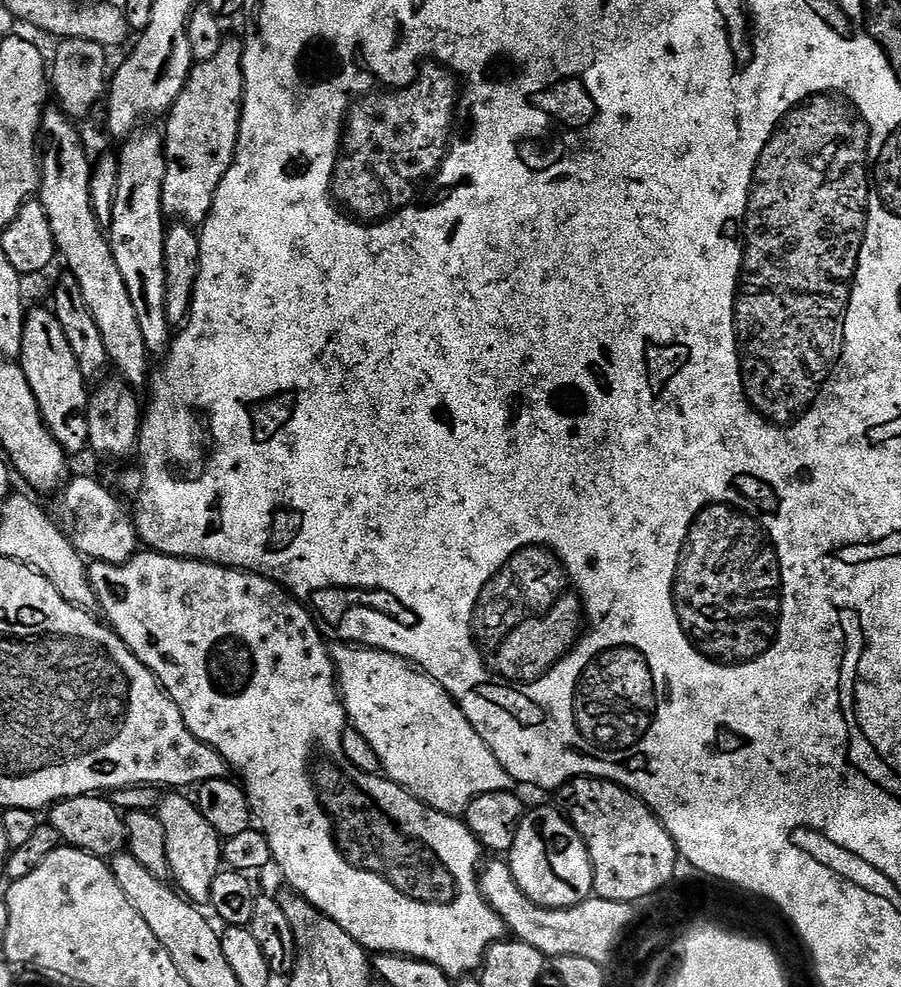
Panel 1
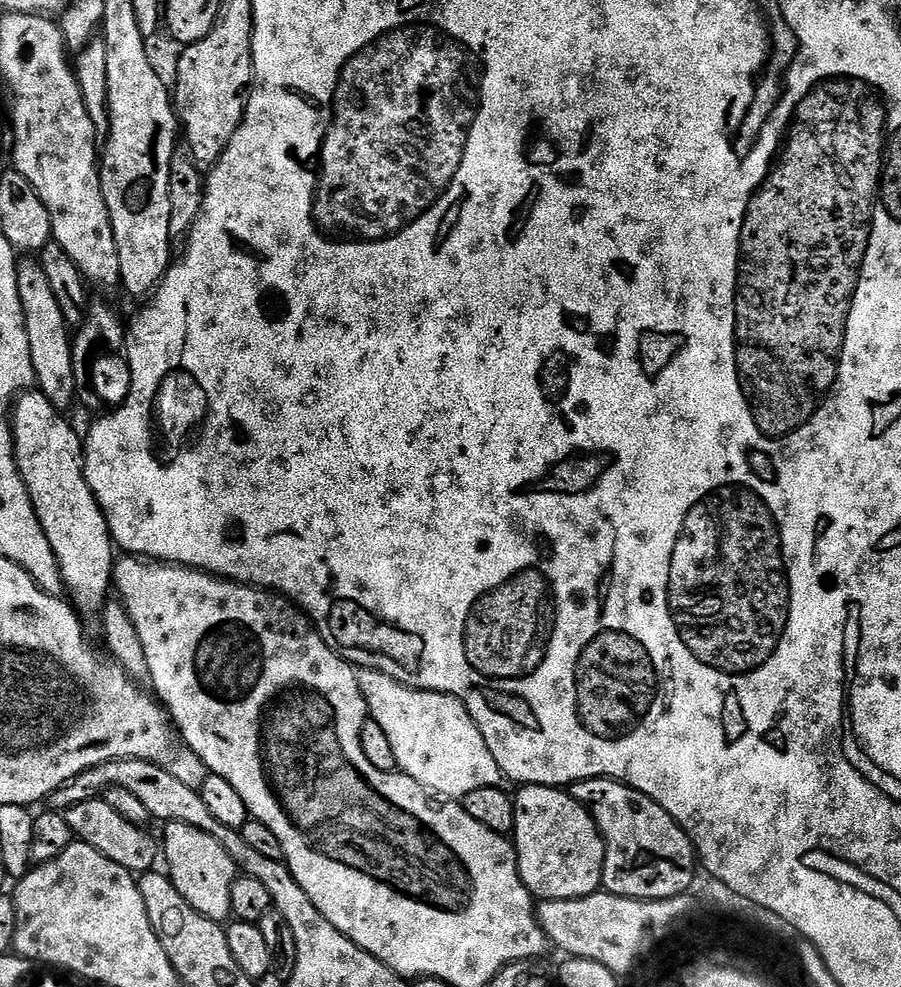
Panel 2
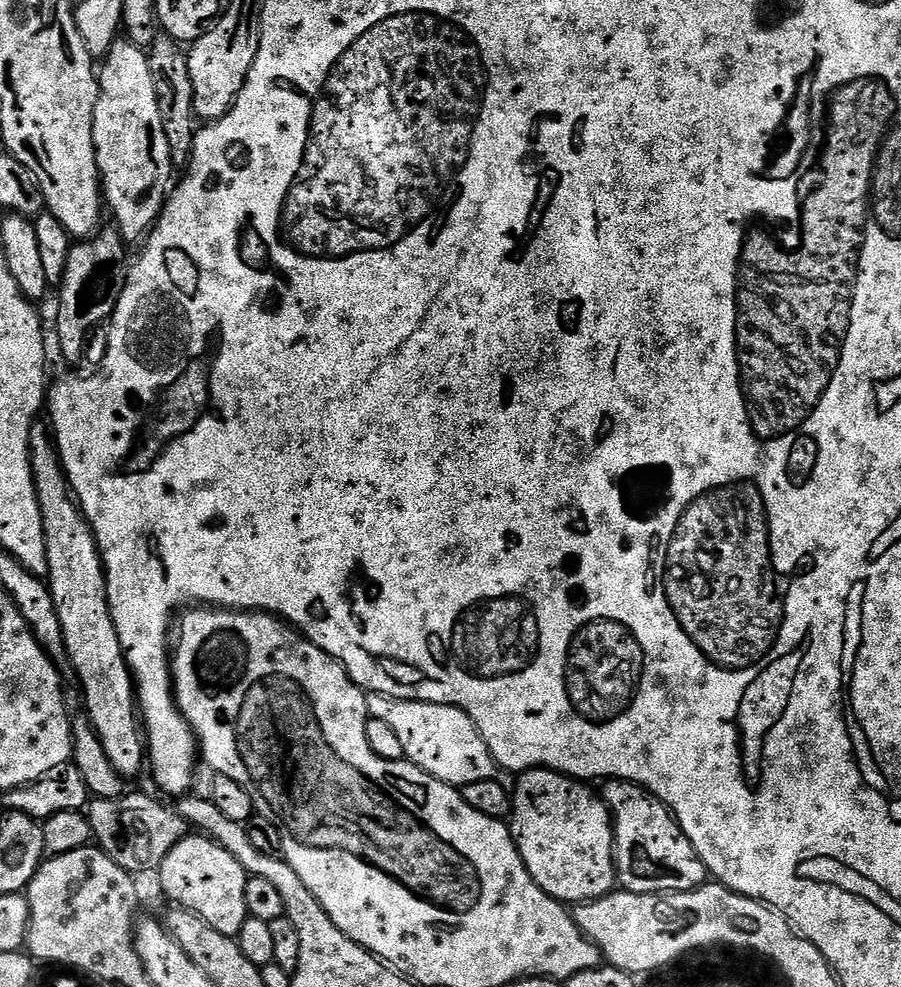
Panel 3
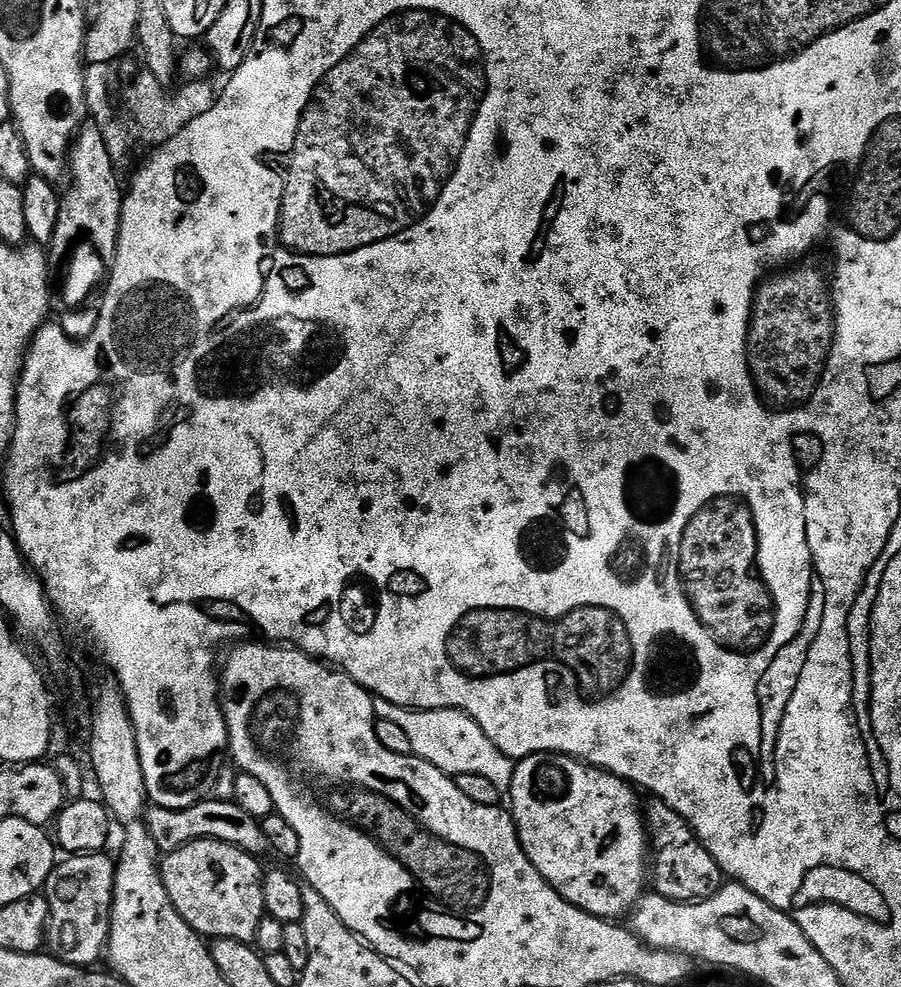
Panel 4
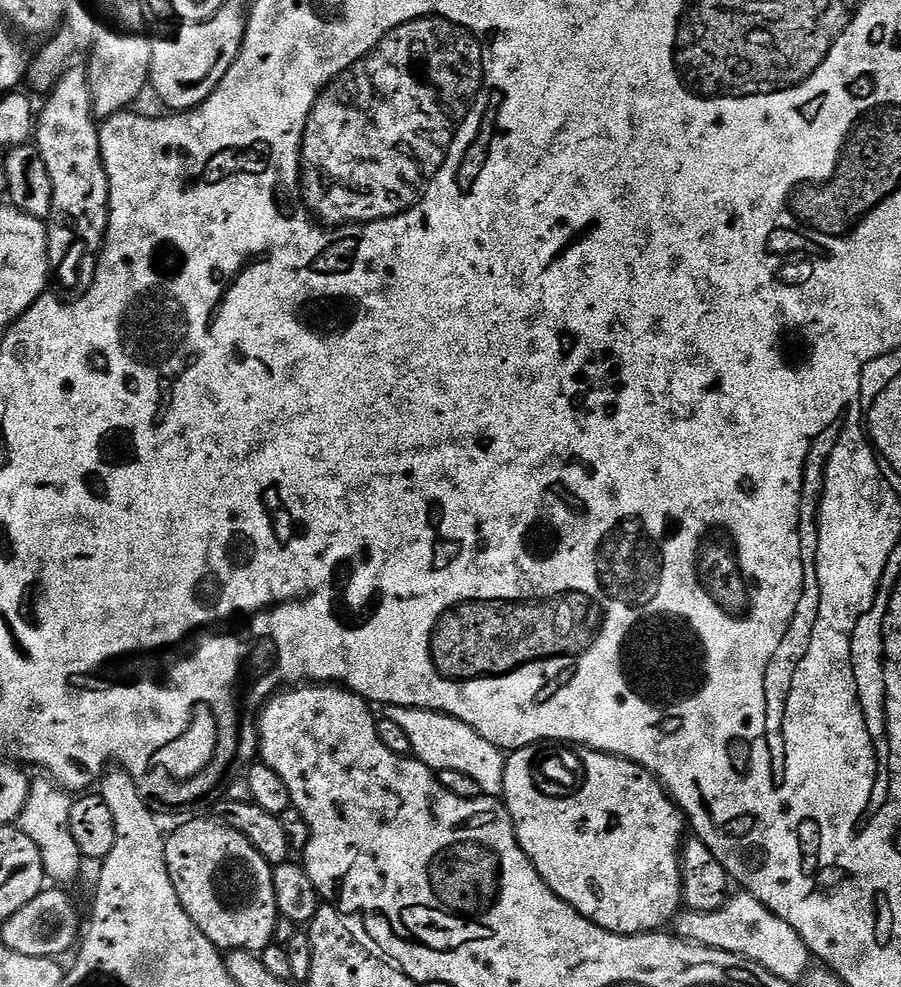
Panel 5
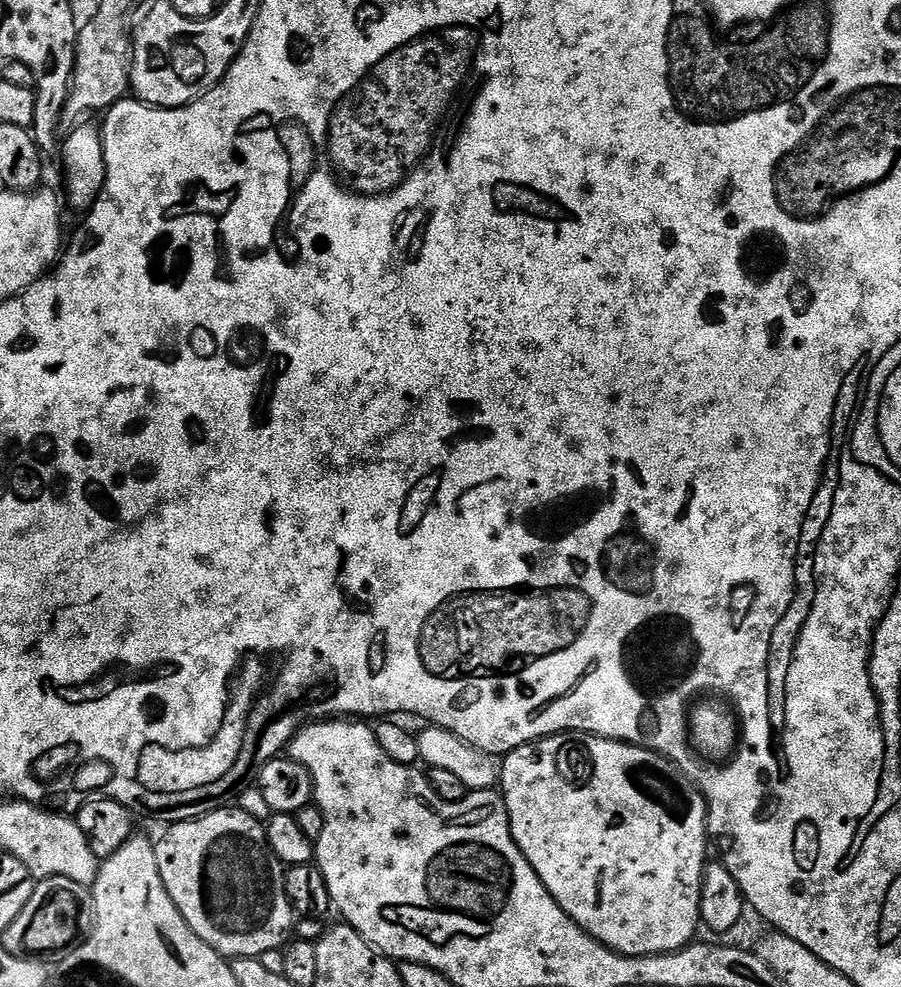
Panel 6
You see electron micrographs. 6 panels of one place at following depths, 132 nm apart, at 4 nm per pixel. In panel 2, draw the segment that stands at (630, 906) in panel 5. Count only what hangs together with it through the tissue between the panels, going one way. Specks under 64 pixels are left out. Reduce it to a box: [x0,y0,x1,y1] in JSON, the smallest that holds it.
[514,784,604,900]

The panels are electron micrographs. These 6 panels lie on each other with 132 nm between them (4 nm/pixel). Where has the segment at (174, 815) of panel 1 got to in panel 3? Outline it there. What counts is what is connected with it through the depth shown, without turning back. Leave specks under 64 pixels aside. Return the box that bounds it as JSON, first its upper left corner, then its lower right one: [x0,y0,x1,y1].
[158,834,249,938]

